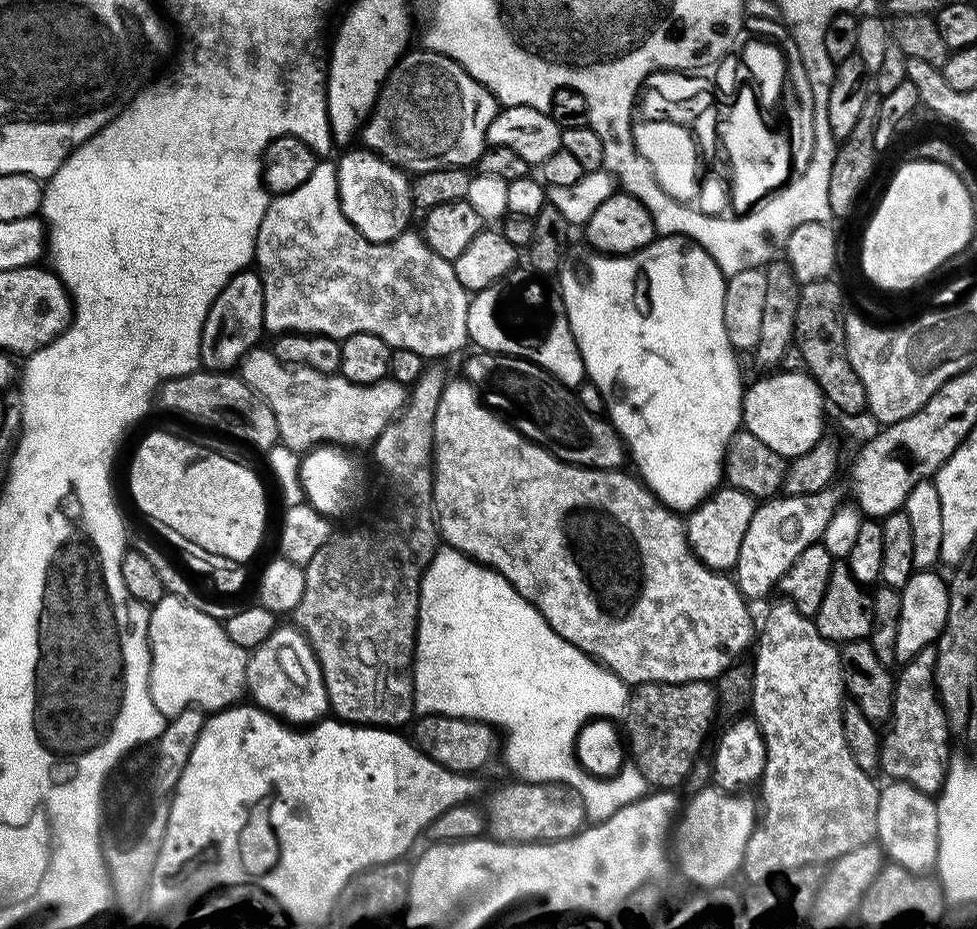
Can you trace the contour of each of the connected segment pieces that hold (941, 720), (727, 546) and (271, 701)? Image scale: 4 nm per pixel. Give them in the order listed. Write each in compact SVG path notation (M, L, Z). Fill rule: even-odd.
M935 647L924 648L910 661L903 665L904 668L894 680L892 693L892 714L887 721L888 733L883 733L880 750L878 753L878 768L885 772L893 781L909 784L918 790L929 794L939 793L944 785L944 775L948 772L950 755L948 756L948 719L944 713L944 707L940 704L940 696L936 692L936 650Z
M727 486L717 488L708 499L687 513L686 531L693 554L715 572L727 573L735 569L742 538L746 538L746 526L750 526L750 518L754 518L757 507L754 497L742 490Z
M290 624L279 625L269 638L266 638L266 642L251 651L247 662L246 692L249 697L252 695L250 700L255 707L263 708L265 712L289 726L311 726L325 719L330 712L320 663L317 662L312 646L303 633Z

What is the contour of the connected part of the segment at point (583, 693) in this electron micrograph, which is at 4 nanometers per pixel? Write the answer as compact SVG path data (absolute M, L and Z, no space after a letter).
M444 546L437 551L420 583L420 617L416 619L414 700L417 705L424 704L425 713L461 716L463 720L491 724L502 733L502 756L504 752L509 770L516 775L513 777L529 784L569 784L584 799L585 813L599 822L641 799L646 785L635 766L627 766L617 776L599 780L578 761L574 751L577 736L589 722L599 721L602 718L599 716L623 717L629 695L629 685L562 639L539 610L510 586L506 577L453 548Z

